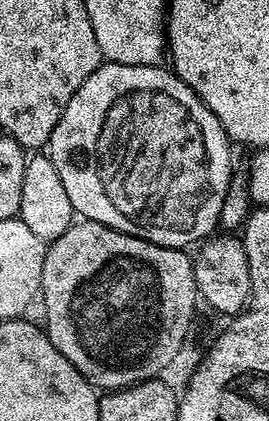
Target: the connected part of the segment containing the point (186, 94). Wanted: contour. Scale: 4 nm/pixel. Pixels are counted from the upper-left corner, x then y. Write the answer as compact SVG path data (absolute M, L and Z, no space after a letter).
M110 62L100 64L93 74L89 74L89 78L85 78L85 82L81 82L77 94L69 98L69 106L65 106L65 114L61 114L61 118L57 118L57 126L53 126L53 134L46 151L51 157L53 167L57 170L57 175L60 176L65 190L69 193L69 202L73 202L76 213L82 219L92 220L101 226L109 226L118 232L148 240L157 246L181 249L186 249L187 244L198 245L219 228L221 202L225 198L225 190L229 186L233 171L233 165L231 165L233 145L228 140L221 122L213 114L213 110L209 110L209 106L201 102L197 93L189 86L185 86L185 82L181 82L181 78L166 67L153 64L125 66Z

